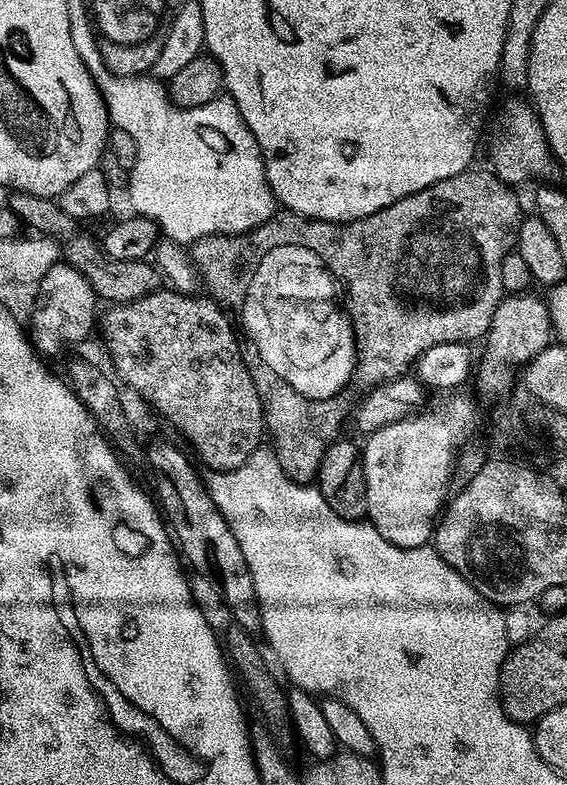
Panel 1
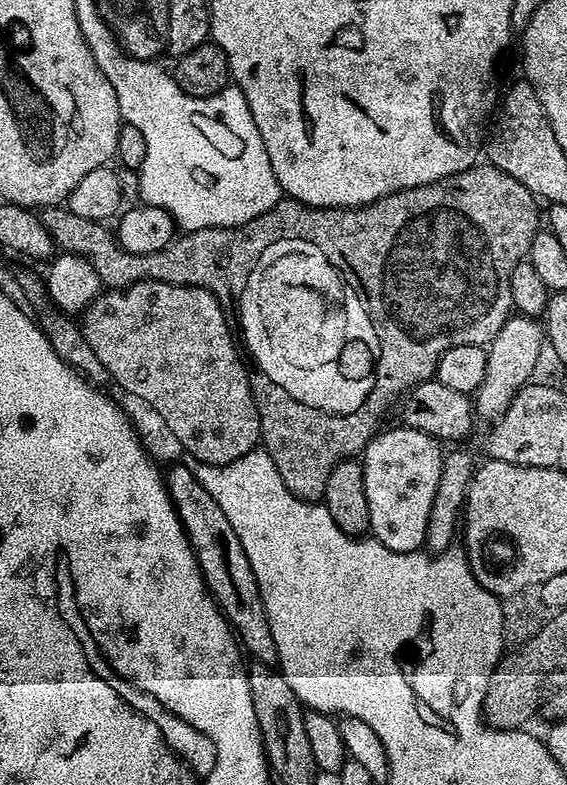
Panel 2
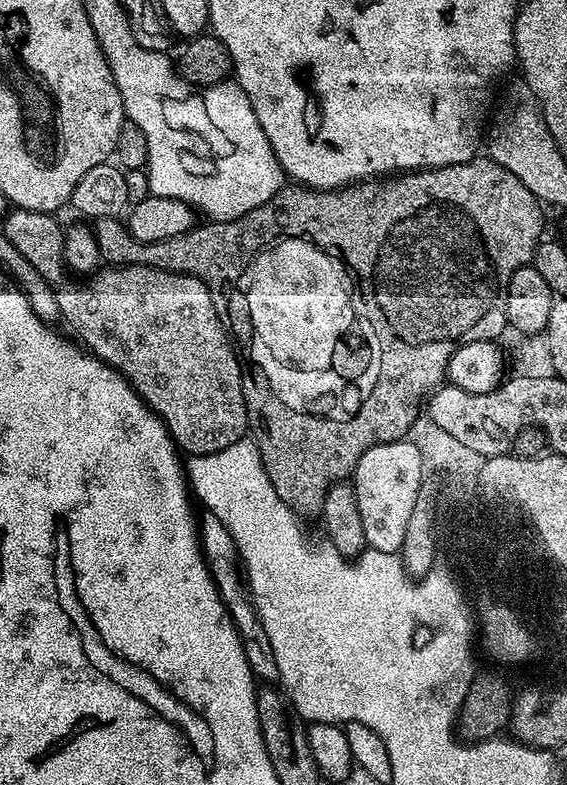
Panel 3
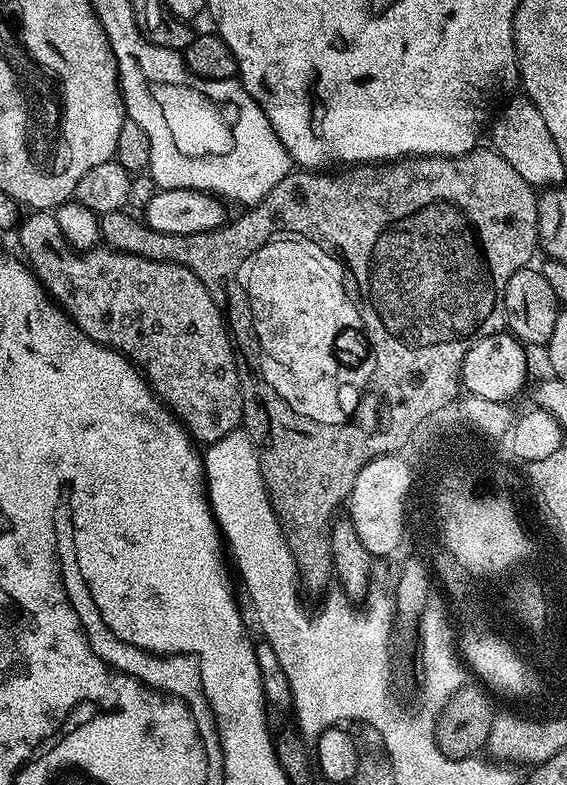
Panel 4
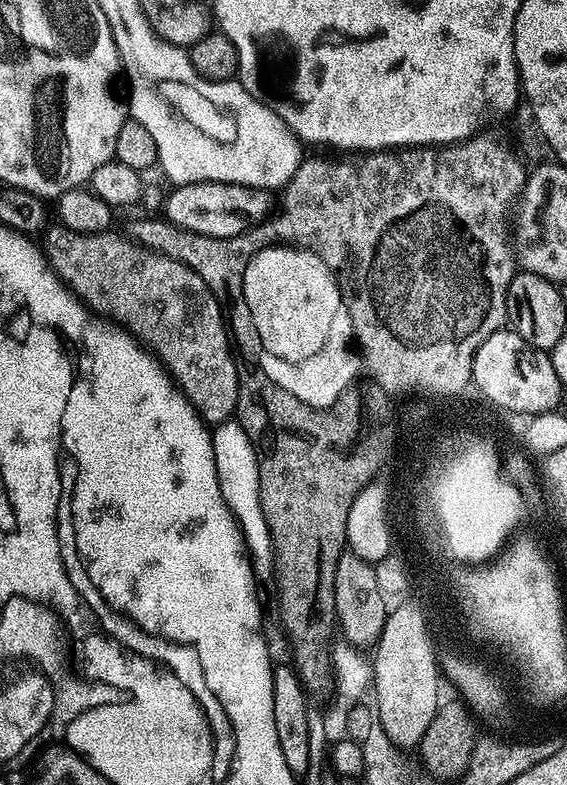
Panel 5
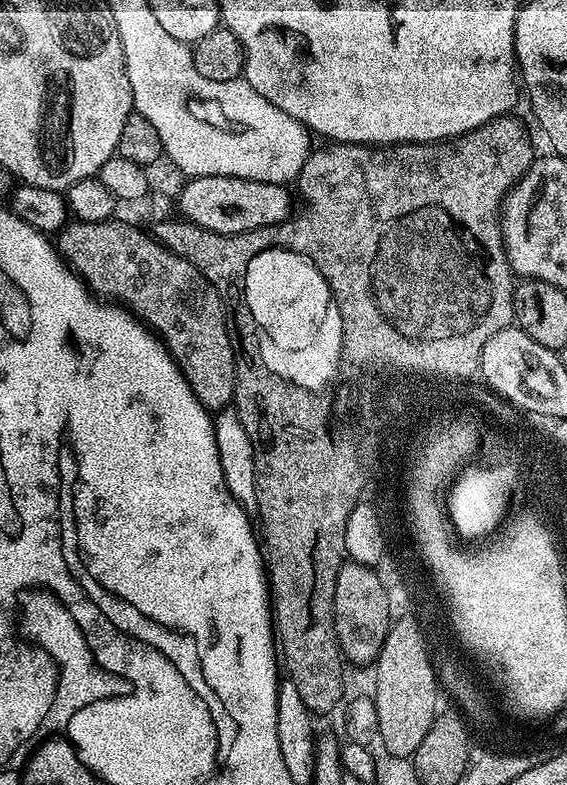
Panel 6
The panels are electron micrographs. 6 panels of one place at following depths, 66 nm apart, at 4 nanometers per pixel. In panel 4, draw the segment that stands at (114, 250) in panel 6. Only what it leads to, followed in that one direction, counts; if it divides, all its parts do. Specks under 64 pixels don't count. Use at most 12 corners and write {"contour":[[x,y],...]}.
{"contour":[[55,215],[23,259],[132,361],[193,441],[241,427],[234,340],[190,269],[78,252]]}

